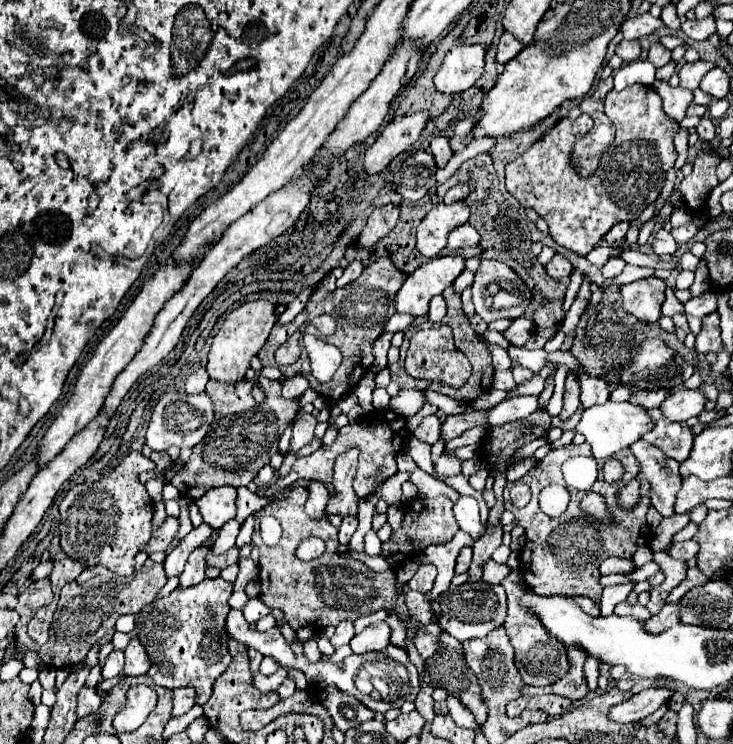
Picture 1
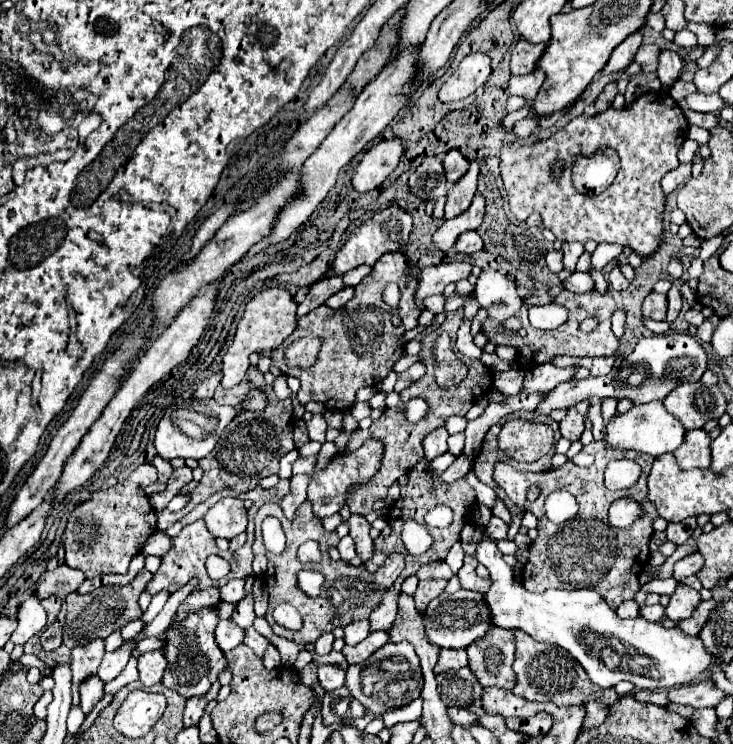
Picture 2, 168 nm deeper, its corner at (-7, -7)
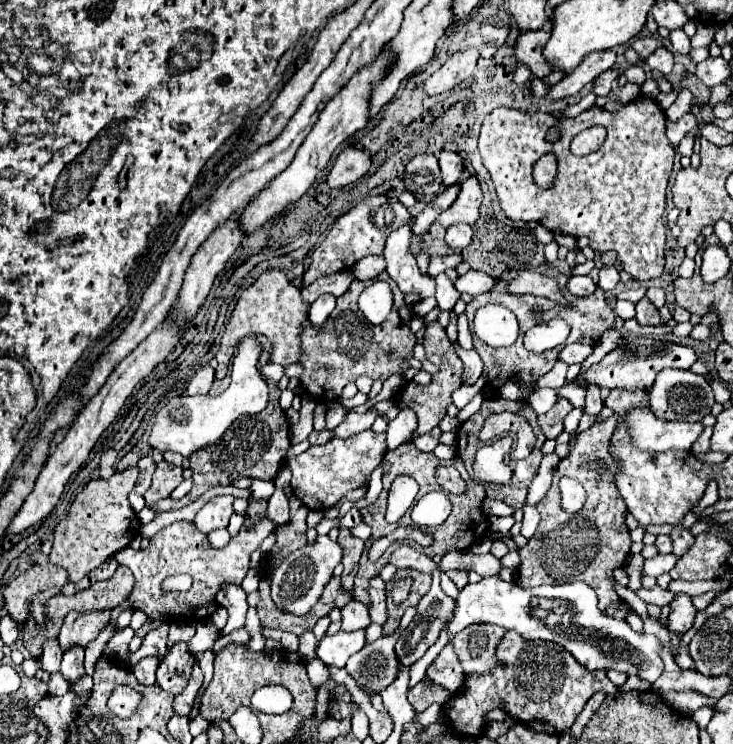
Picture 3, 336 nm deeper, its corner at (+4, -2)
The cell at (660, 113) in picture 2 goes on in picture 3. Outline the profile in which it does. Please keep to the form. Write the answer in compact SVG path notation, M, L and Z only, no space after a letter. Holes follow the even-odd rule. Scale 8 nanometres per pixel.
M640 97L624 105L618 113L590 107L574 119L558 119L546 113L528 115L500 107L484 119L478 147L508 219L538 221L552 233L586 235L594 251L616 251L624 263L624 271L634 279L646 281L662 273L666 245L662 215L676 151L668 143L666 115L658 101ZM594 125L608 129L606 141L598 151L574 157L570 153L570 141ZM552 127L560 131L554 143L546 141ZM544 153L556 153L558 157L558 177L552 189L538 189L532 179L532 165Z

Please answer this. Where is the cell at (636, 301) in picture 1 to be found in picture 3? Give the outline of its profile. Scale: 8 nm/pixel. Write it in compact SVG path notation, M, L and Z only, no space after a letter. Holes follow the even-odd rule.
M640 299L636 303L636 319L640 325L658 325L662 323L660 315L658 315L658 309L652 305L650 299Z

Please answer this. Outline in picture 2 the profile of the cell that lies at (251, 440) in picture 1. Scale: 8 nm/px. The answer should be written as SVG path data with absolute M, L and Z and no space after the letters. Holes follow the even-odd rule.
M252 365L249 366L248 372L239 386L227 390L227 388L219 385L213 398L220 405L235 406L245 392L249 392L254 388L259 388L267 394L267 410L263 410L263 412L245 412L245 414L237 416L227 426L227 432L223 432L223 436L221 436L219 444L215 446L215 450L199 462L199 466L203 468L203 478L197 484L197 488L191 492L191 496L193 496L191 508L205 502L211 494L215 494L223 488L233 488L235 492L253 490L259 484L261 478L277 474L281 456L285 456L287 452L291 452L295 448L295 444L293 444L293 406L291 406L291 398L279 400L275 396L275 392L265 384L263 373L253 368Z

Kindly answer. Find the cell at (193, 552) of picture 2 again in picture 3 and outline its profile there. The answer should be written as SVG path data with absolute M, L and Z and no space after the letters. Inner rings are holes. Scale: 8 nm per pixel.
M252 499L248 501L248 509L244 524L236 537L224 549L212 549L204 545L204 533L200 533L194 523L176 521L170 529L164 529L164 535L154 535L150 539L148 549L134 551L132 547L124 547L114 557L118 563L126 565L134 573L134 589L130 593L132 609L142 609L150 619L162 617L170 613L170 621L200 621L208 619L216 611L214 595L222 583L242 583L246 571L250 569L250 555L258 549L258 545L267 537L276 524L266 517L268 499ZM176 573L192 575L194 583L190 591L162 591L162 581Z

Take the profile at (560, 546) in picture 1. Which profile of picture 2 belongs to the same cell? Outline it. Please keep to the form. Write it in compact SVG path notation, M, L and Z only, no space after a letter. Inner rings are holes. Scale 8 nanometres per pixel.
M593 440L583 450L595 454L595 462L589 468L579 468L569 460L565 466L561 466L557 470L549 470L543 474L531 474L531 472L519 472L511 464L505 464L505 462L499 464L497 462L495 464L495 482L505 490L505 494L515 504L523 506L525 510L533 512L539 518L539 538L529 548L531 556L523 568L523 586L529 592L543 592L549 588L563 588L563 590L591 588L591 590L597 590L613 610L617 610L619 602L625 602L625 598L627 600L633 598L635 592L639 590L637 576L641 574L643 566L649 560L649 546L647 544L649 544L649 538L653 534L655 508L651 508L651 502L643 502L643 514L629 528L611 526L609 518L607 518L607 510L609 510L611 502L621 498L621 496L623 498L645 498L647 476L649 476L653 458L643 454L643 452L635 452L635 450L609 448L603 440L601 442ZM617 458L629 458L641 466L641 478L627 492L611 492L603 484L603 470L607 466L607 462L617 460ZM529 484L537 484L541 488L541 494L535 502L525 502L525 494L527 494ZM555 490L567 490L579 502L577 516L567 520L565 524L559 524L559 526L555 526L553 522L547 520L545 508L543 508L547 494L551 494Z

